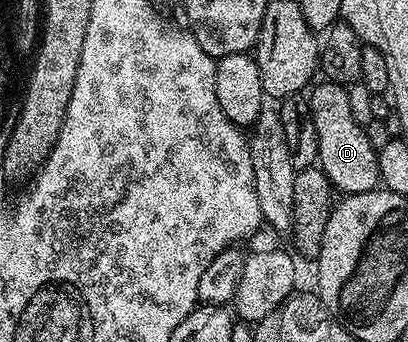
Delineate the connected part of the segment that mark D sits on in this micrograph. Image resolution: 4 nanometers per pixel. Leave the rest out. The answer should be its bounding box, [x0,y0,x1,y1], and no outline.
[306,82,381,195]

